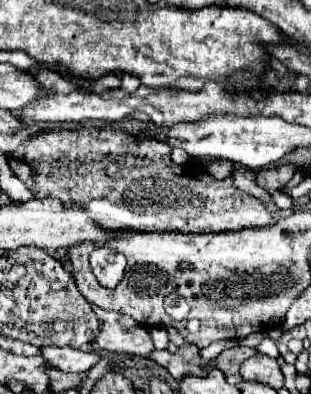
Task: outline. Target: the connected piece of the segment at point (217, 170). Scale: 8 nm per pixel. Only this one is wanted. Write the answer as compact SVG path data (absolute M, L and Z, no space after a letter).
M206 163L206 171L208 173L212 173L214 177L218 177L218 179L226 179L226 177L230 177L232 173L234 173L234 165L232 163L224 163L224 165L216 165L216 163Z

